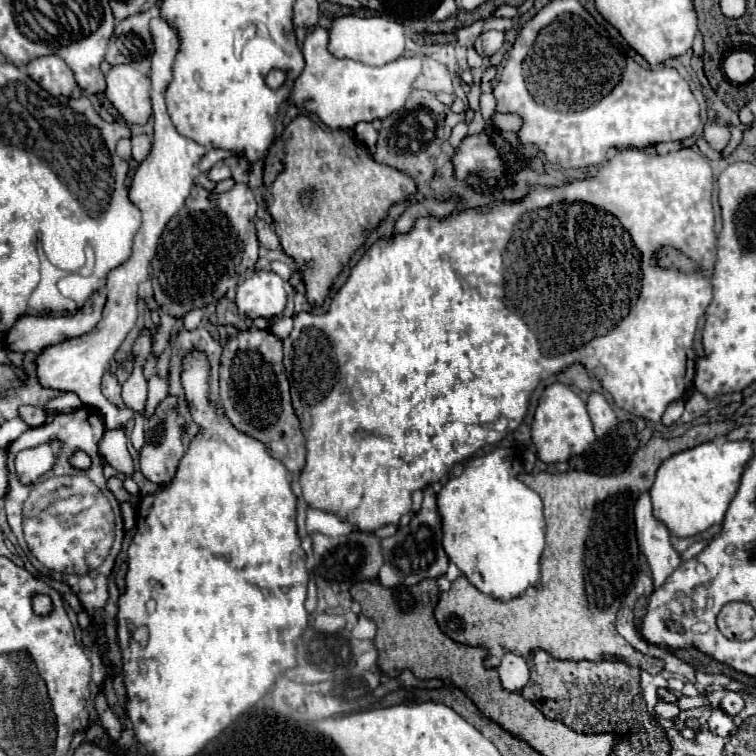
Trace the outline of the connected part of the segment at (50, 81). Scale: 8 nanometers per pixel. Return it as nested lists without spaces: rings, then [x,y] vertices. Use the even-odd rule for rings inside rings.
[[[40,56],[26,66],[26,72],[52,96],[70,96],[76,86],[72,70],[58,56]]]

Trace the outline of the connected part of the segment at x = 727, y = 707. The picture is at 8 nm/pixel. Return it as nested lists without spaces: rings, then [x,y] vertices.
[[[728,692],[726,698],[720,702],[720,708],[730,714],[730,716],[736,716],[742,708],[744,708],[744,700],[742,700],[742,694],[740,692]]]

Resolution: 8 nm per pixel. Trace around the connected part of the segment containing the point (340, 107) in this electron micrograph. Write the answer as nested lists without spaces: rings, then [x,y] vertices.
[[[316,28],[302,44],[306,66],[294,82],[290,96],[296,106],[304,106],[306,110],[318,114],[318,118],[332,130],[352,130],[358,122],[372,122],[376,118],[382,120],[404,106],[408,94],[412,92],[412,84],[420,74],[420,58],[398,58],[382,68],[374,68],[350,58],[332,56],[328,52],[328,36],[326,28]]]

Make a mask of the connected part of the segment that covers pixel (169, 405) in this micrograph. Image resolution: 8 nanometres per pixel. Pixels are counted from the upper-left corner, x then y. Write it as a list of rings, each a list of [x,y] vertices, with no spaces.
[[[166,396],[156,406],[154,414],[148,418],[146,442],[140,450],[140,470],[148,480],[152,480],[156,484],[166,484],[174,478],[182,456],[184,456],[184,444],[182,444],[182,426],[178,424],[178,398]]]

